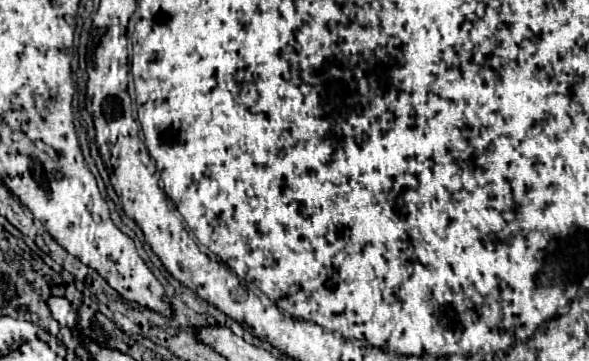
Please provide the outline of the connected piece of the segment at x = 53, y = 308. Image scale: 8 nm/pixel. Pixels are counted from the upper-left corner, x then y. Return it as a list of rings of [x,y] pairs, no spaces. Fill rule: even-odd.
[[[54,296],[54,298],[48,298],[46,304],[48,304],[48,308],[50,308],[52,318],[54,318],[60,326],[72,328],[72,330],[78,334],[78,314],[74,314],[74,308],[72,308],[72,304],[70,304],[68,298]]]

